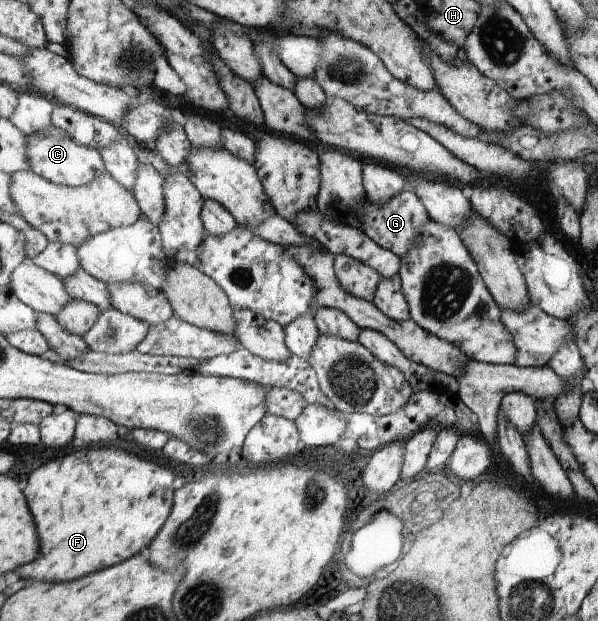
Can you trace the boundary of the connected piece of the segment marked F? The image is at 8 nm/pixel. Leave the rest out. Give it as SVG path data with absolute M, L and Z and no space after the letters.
M120 447L80 448L72 455L48 460L28 479L28 503L32 503L32 515L36 515L36 523L40 523L44 551L40 553L40 559L20 567L18 573L26 579L38 581L72 581L130 559L154 541L168 521L175 503L174 471Z

